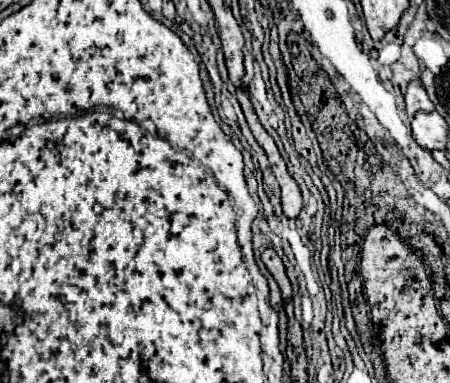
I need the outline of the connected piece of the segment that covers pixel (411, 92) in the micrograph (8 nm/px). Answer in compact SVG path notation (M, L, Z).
M412 82L406 90L406 114L412 118L418 112L432 112L434 104L430 102L424 86L420 82Z

